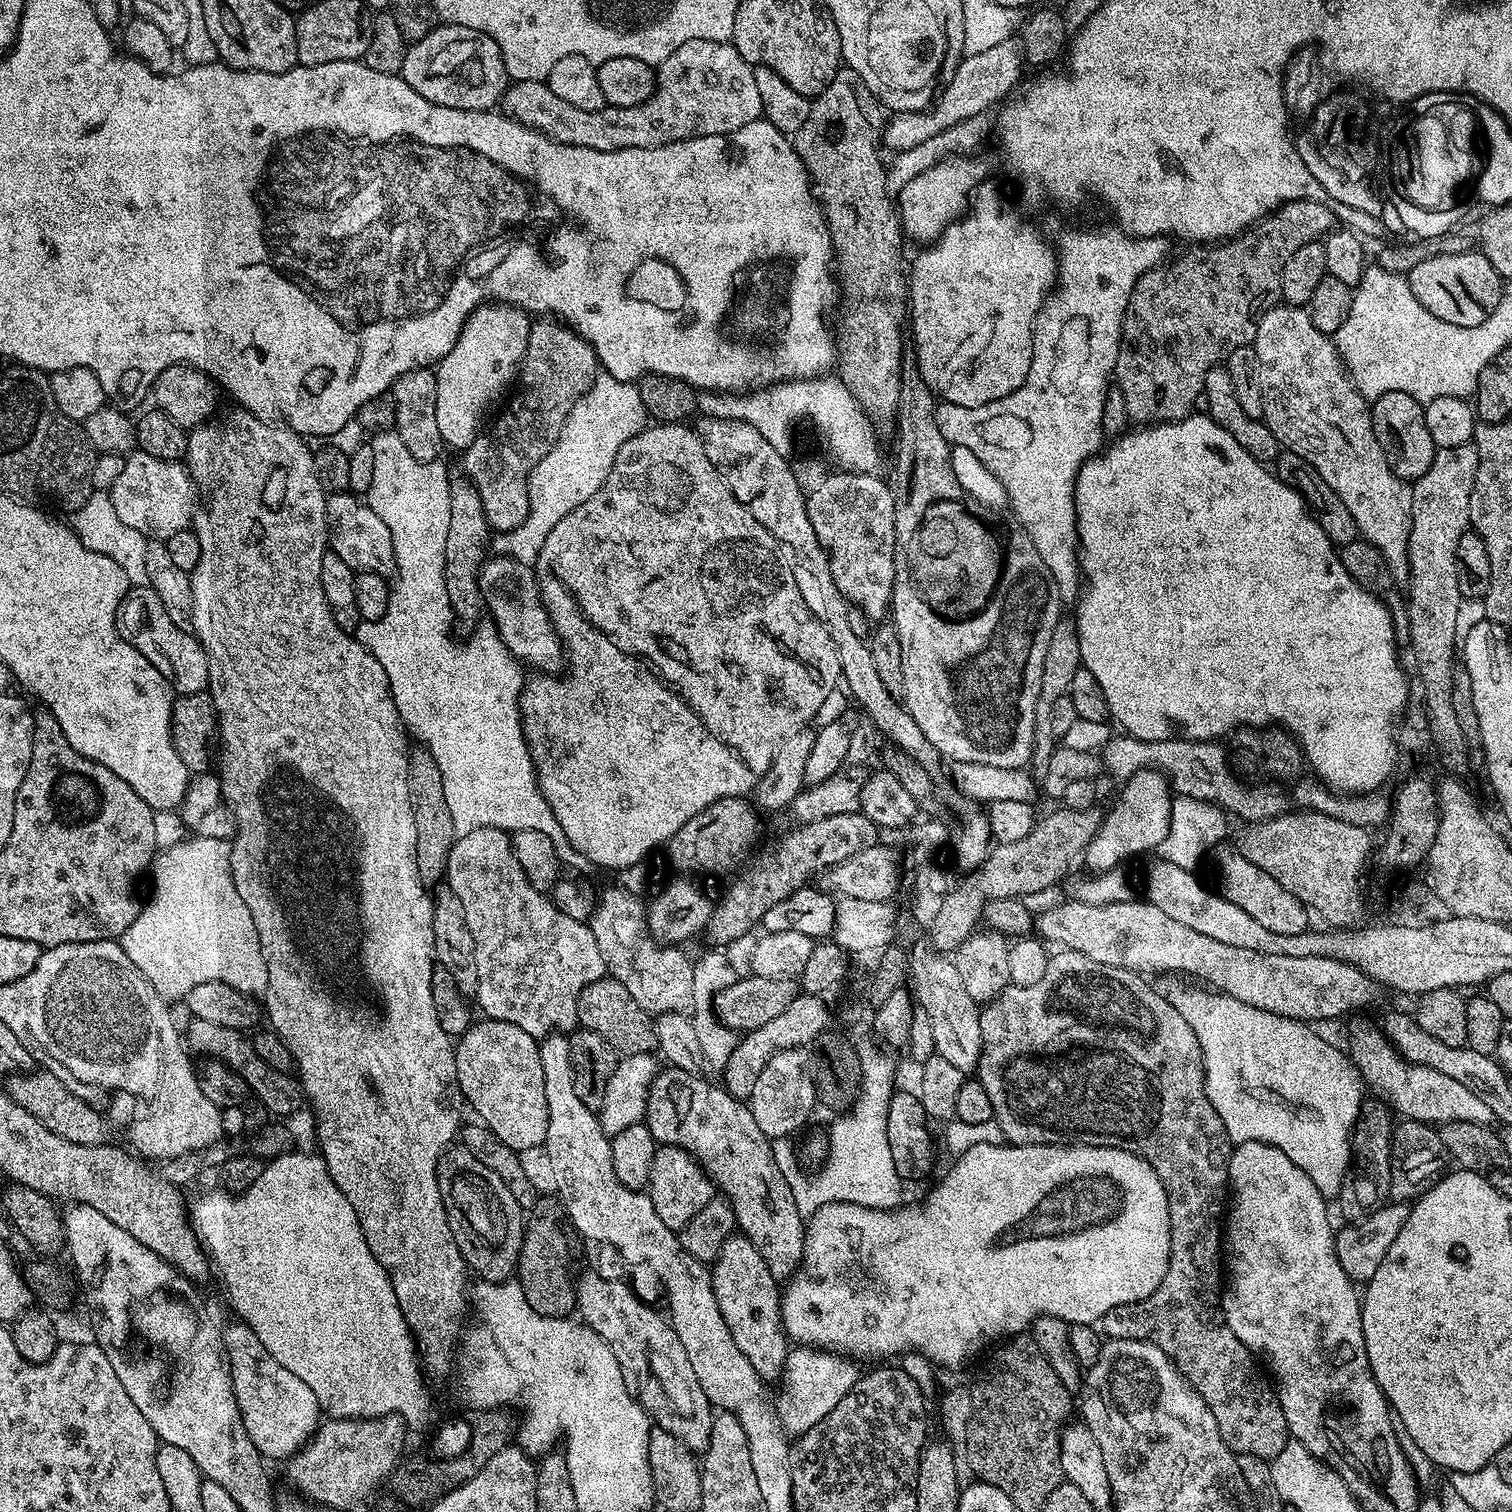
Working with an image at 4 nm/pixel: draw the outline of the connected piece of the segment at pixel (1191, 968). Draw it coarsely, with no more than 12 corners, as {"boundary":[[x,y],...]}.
{"boundary":[[1076,899],[1034,928],[1137,974],[1185,972],[1282,1018],[1379,998],[1325,956],[1238,950],[1158,906]]}

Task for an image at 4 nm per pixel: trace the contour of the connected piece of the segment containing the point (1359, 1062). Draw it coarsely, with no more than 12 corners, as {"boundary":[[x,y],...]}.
{"boundary":[[1377,1025],[1353,1030],[1350,1059],[1397,1117],[1488,1126],[1462,1082],[1409,1064]]}

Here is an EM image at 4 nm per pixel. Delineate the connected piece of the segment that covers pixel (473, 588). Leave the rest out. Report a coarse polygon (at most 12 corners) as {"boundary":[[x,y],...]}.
{"boundary":[[450,480],[444,577],[459,623],[481,619],[493,529],[478,490]]}

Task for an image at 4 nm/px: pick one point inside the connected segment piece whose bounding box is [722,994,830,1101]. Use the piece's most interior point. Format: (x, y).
(803, 1022)

